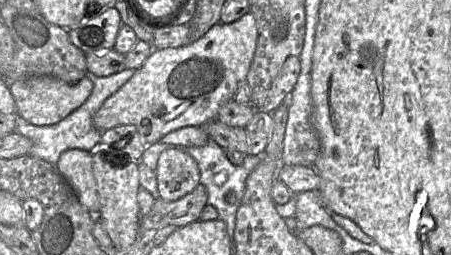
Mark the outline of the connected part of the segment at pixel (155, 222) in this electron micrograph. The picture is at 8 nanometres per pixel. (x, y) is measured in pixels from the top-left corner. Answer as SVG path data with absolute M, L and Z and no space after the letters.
M201 183L179 200L165 201L160 197L157 198L151 210L139 220L138 237L150 230L161 229L168 225L181 228L196 222L207 204L207 199L207 189Z

